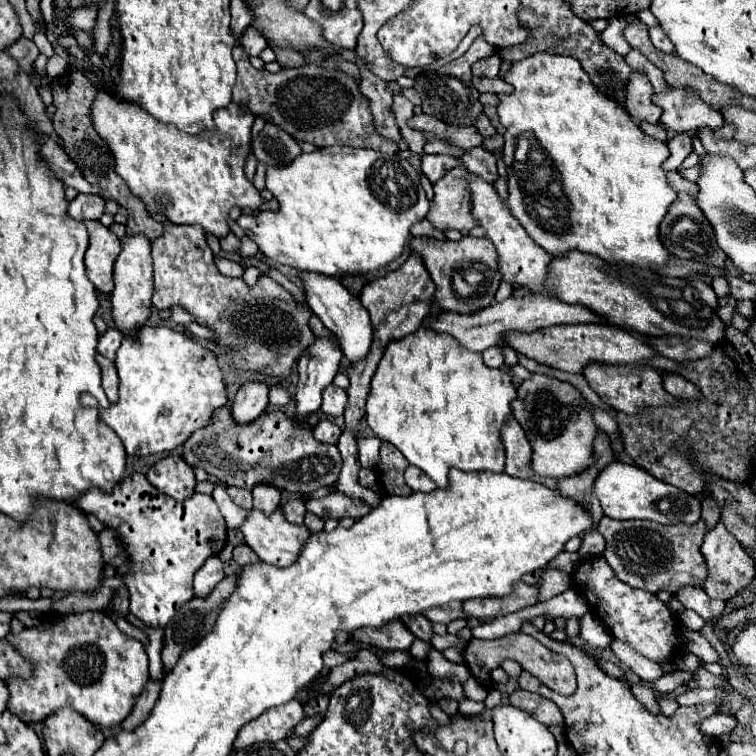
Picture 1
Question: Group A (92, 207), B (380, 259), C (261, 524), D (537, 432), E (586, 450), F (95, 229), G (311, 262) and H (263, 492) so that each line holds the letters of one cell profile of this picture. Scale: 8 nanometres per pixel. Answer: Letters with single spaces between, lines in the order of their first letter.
A
B G
C
D E
F
H

